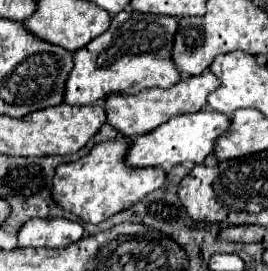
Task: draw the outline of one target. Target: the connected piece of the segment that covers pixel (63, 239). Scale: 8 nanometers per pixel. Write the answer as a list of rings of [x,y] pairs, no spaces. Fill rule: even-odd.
[[[32,219],[18,231],[18,247],[58,249],[76,243],[84,229],[68,219]]]

